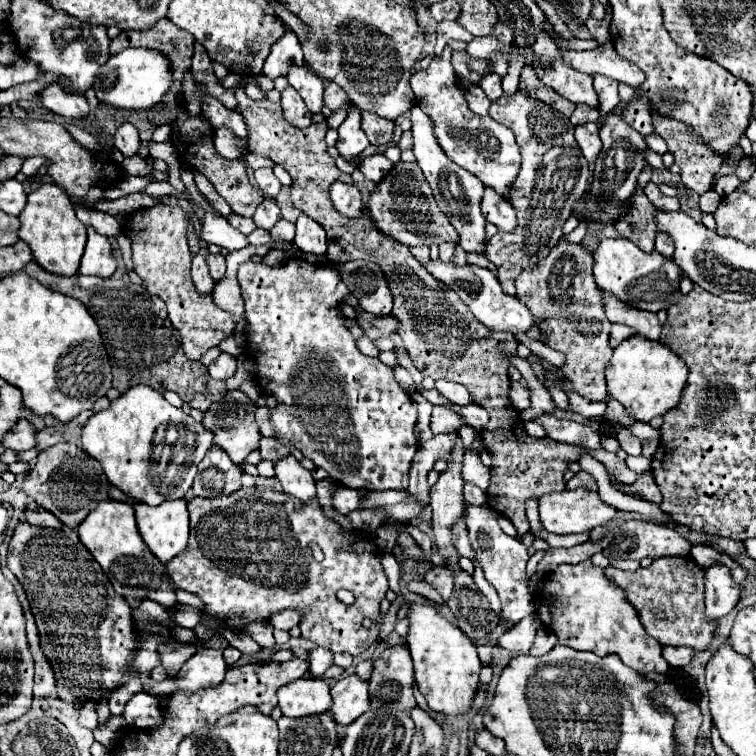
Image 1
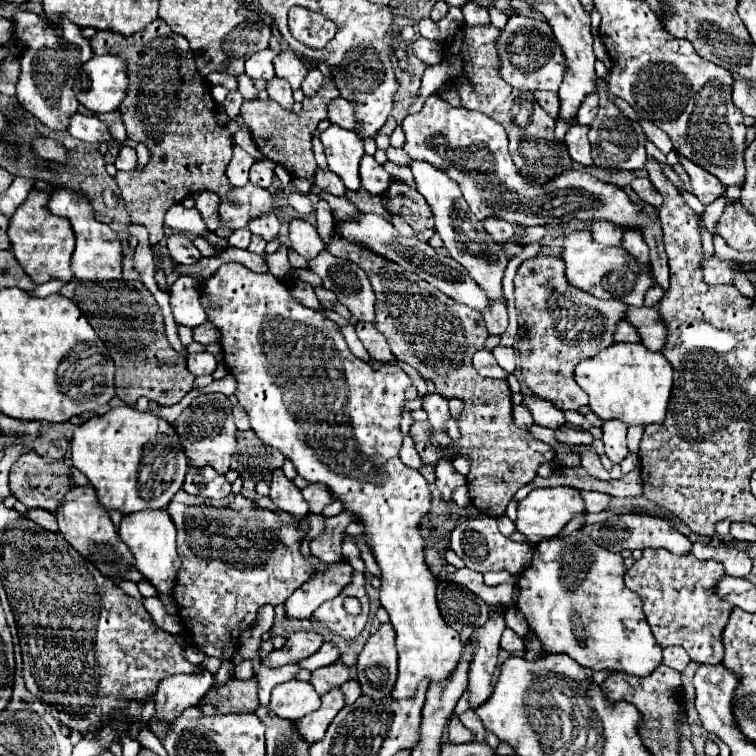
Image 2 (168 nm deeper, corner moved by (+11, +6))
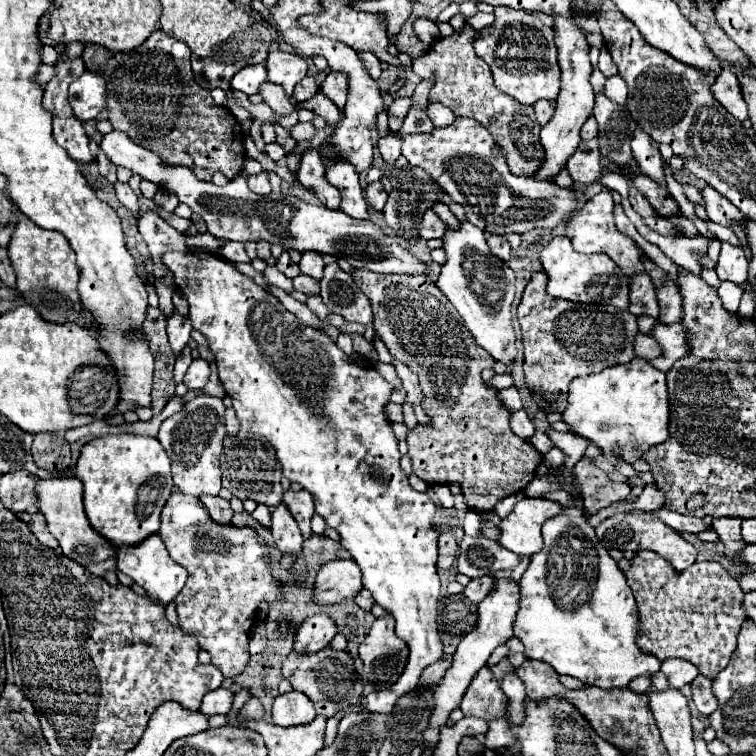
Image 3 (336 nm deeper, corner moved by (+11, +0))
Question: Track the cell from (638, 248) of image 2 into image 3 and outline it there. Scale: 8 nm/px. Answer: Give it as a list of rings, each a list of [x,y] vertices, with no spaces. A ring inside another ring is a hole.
[[[648,274],[634,276],[630,284],[630,306],[628,310],[634,316],[652,316],[658,318],[658,300],[656,290]]]

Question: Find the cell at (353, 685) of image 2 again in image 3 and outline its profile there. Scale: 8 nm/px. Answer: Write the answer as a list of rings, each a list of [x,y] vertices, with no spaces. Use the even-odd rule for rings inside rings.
[[[340,710],[340,712],[336,712],[336,716],[328,718],[328,724],[326,724],[326,738],[324,738],[324,746],[328,746],[328,744],[332,744],[332,742],[334,742],[334,738],[336,738],[336,732],[338,732],[338,722],[342,720],[342,716],[344,716],[344,710]]]

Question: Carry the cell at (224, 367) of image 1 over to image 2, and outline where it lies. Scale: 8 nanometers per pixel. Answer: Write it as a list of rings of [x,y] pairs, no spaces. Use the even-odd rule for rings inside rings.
[[[200,352],[200,354],[190,354],[188,356],[188,368],[194,376],[204,376],[212,374],[218,366],[218,360],[210,352]]]

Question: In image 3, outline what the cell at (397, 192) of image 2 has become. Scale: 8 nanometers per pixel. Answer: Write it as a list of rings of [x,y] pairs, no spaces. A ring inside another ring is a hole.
[[[428,210],[420,222],[420,238],[424,238],[424,240],[440,238],[440,236],[444,236],[444,228],[446,228],[446,224],[432,210]]]

